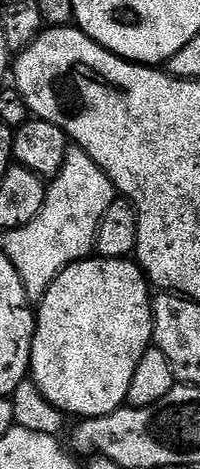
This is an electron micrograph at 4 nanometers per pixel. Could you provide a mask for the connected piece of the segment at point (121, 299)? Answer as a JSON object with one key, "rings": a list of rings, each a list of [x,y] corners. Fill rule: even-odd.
{"rings":[[[91,255],[67,267],[36,309],[29,376],[44,399],[74,419],[103,417],[126,405],[132,375],[154,340],[152,286],[137,260]]]}

